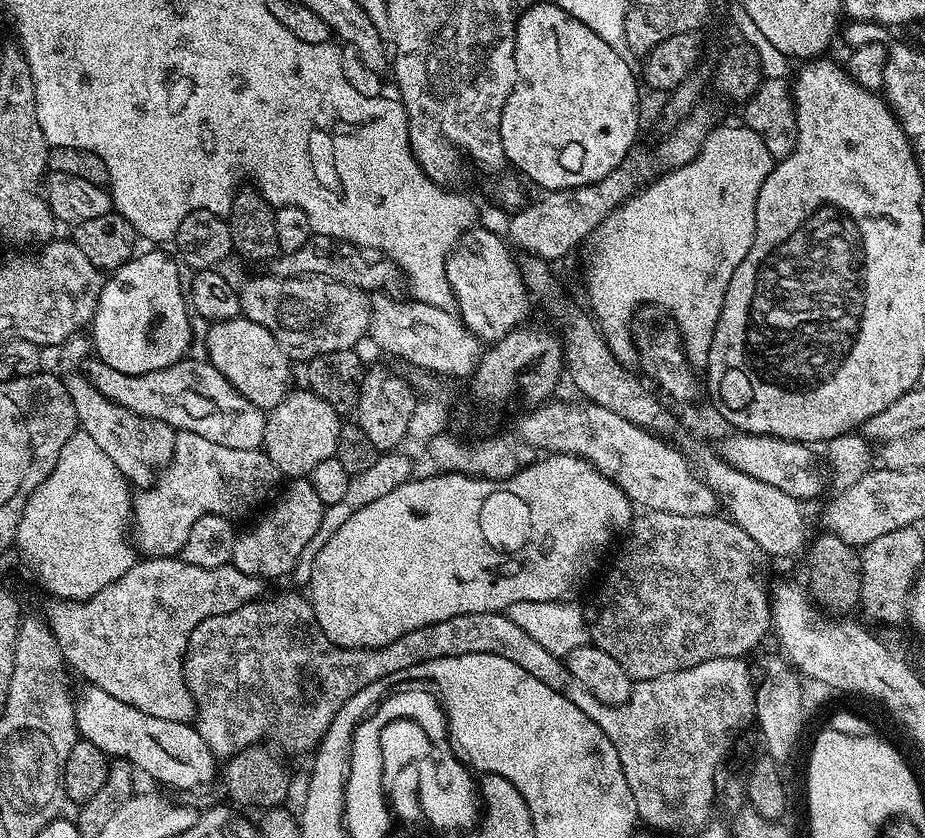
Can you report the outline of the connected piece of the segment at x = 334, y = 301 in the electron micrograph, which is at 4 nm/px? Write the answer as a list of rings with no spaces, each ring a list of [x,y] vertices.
[[[265,274],[240,284],[238,291],[241,313],[250,322],[266,326],[293,362],[307,362],[322,354],[355,349],[356,343],[368,336],[372,301],[362,288],[351,288],[320,276],[280,278]]]

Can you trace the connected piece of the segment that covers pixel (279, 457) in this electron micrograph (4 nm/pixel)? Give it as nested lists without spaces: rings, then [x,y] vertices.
[[[311,390],[303,391],[289,391],[278,406],[271,408],[264,422],[262,450],[284,478],[307,478],[318,462],[326,462],[326,458],[336,455],[338,446],[341,413],[336,412],[334,406],[330,406],[330,402],[318,394]]]

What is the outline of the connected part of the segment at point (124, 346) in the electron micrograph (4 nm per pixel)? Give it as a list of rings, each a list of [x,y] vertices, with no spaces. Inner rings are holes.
[[[143,252],[105,279],[90,325],[90,344],[98,359],[110,370],[135,376],[185,359],[192,344],[193,317],[185,285],[180,285],[181,265],[164,252]]]

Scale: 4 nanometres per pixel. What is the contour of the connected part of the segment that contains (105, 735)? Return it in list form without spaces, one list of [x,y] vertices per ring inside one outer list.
[[[85,683],[83,687],[80,700],[78,696],[74,704],[79,739],[94,742],[110,758],[129,760],[133,769],[144,771],[150,779],[172,788],[200,788],[217,779],[217,757],[191,724],[153,718],[142,714],[142,710],[134,710],[134,706],[126,706],[126,702],[106,694],[106,690],[98,690],[98,686]]]

